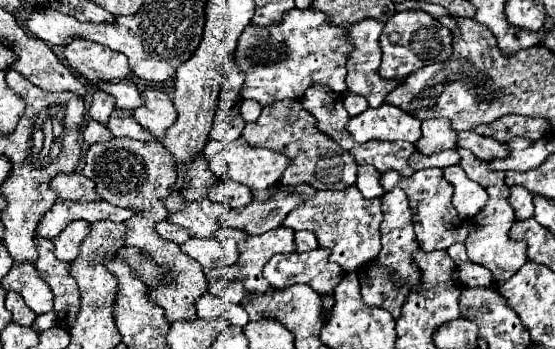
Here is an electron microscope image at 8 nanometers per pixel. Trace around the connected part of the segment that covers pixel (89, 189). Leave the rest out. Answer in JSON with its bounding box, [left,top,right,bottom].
[50,172,100,202]

